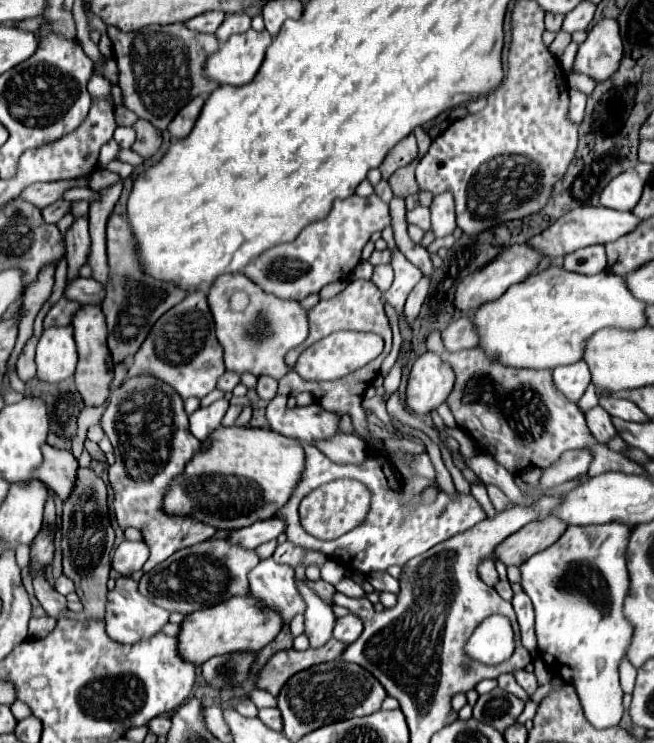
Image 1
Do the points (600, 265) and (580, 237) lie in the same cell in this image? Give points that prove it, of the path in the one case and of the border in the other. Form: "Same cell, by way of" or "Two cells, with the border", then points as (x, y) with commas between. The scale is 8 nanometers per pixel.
Two cells, with the border (561, 259), (563, 259), (567, 254), (574, 253), (574, 251), (577, 251), (578, 249), (583, 249), (584, 247), (599, 244), (605, 245)

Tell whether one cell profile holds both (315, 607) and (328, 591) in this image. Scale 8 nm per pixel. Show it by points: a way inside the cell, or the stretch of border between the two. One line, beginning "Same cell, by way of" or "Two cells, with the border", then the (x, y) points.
Two cells, with the border (302, 582), (309, 586), (311, 590), (314, 590), (314, 593), (317, 593), (322, 598), (322, 601), (325, 601), (327, 604), (330, 604), (332, 606)

